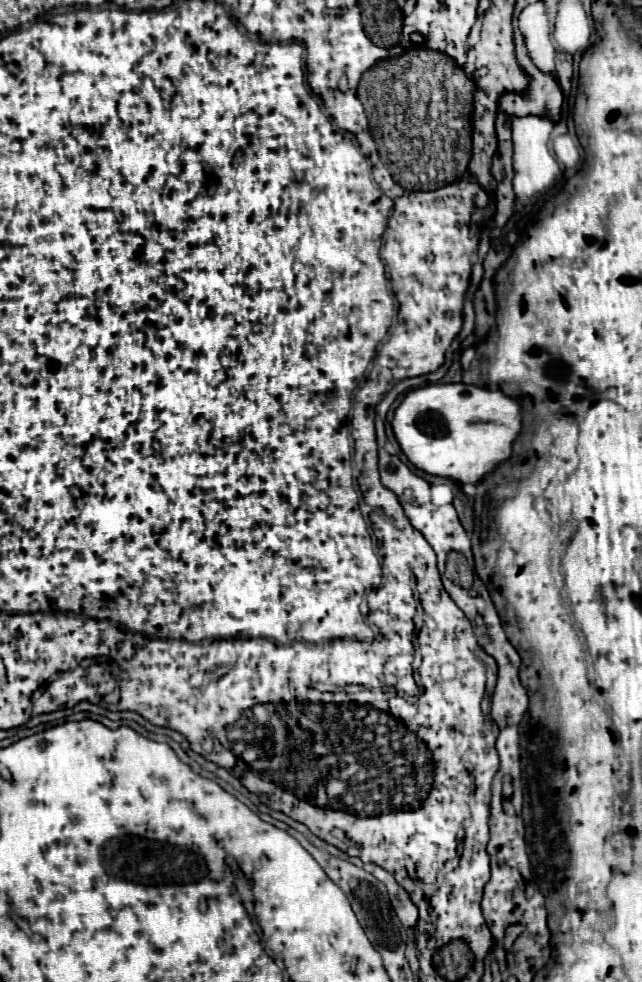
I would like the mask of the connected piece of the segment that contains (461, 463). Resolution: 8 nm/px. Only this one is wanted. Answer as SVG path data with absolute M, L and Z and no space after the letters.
M432 383L420 389L410 391L400 407L394 413L392 421L394 435L402 447L402 453L412 465L426 471L428 475L454 479L458 483L478 483L490 473L496 465L504 463L510 457L512 441L520 431L520 407L514 399L506 397L502 391L478 389L464 383Z

